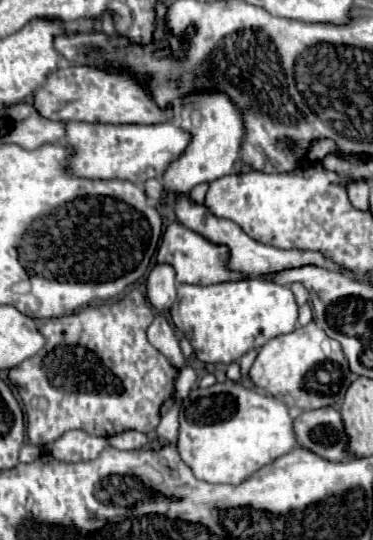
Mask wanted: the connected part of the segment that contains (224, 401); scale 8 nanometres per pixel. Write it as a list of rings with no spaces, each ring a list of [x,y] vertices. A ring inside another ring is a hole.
[[[227,380],[223,384],[213,384],[211,388],[193,388],[181,404],[177,452],[199,480],[211,484],[239,484],[261,466],[271,464],[273,460],[295,448],[291,420],[293,418],[289,414],[289,408],[281,400],[257,390],[243,388],[237,382]]]

